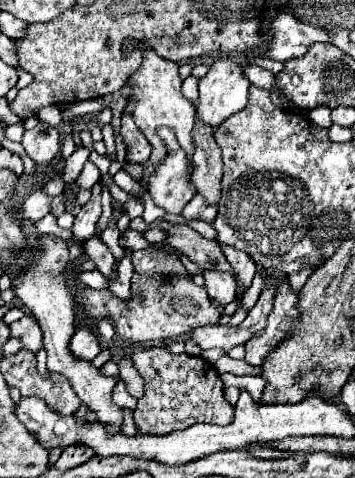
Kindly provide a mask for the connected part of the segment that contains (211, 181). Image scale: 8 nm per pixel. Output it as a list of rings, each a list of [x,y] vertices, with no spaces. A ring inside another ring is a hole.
[[[195,122],[193,130],[193,184],[197,192],[201,192],[207,202],[217,204],[221,198],[221,176],[223,176],[223,162],[221,150],[213,140],[213,128],[203,126],[203,122]]]

